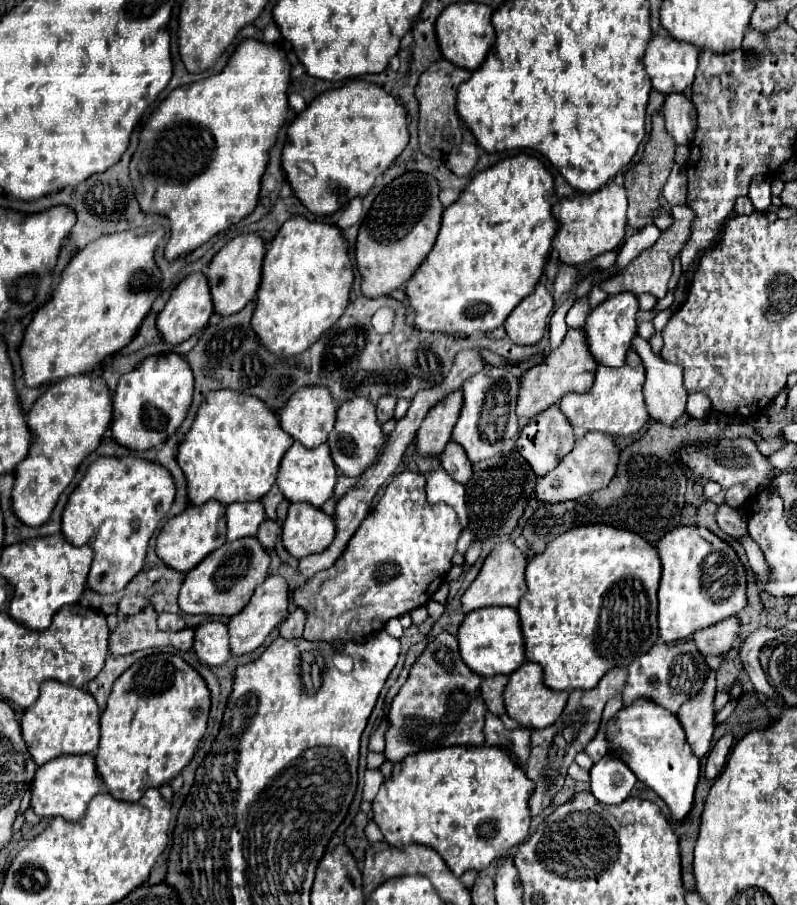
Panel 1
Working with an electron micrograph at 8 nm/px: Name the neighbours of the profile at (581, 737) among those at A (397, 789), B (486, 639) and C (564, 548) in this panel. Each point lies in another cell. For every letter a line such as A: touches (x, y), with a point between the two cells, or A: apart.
A: touches (532, 792)
B: apart
C: touches (599, 679)

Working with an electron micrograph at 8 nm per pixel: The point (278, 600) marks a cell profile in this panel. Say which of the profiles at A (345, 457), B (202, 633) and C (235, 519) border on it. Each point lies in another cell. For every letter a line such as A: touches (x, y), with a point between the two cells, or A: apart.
A: apart
B: touches (229, 639)
C: apart

